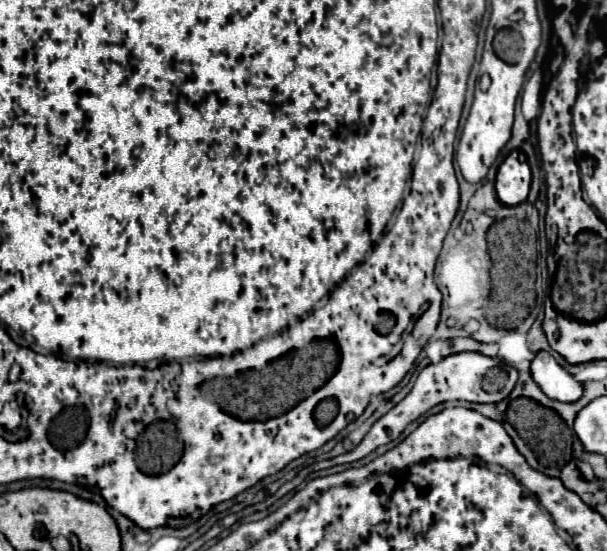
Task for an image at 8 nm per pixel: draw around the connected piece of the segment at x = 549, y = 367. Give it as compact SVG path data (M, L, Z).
M539 350L531 360L531 378L547 398L559 402L577 402L583 394L583 386L573 380L573 376L563 370L549 352L543 350Z

